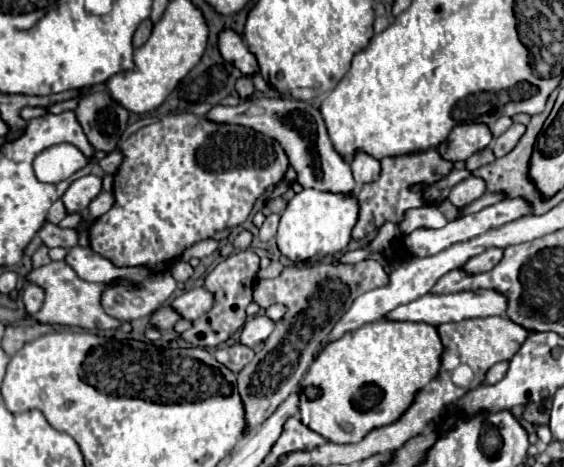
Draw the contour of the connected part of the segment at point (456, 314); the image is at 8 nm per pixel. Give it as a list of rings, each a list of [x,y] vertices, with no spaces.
[[[464,290],[464,292],[454,292],[454,294],[428,294],[422,296],[410,304],[402,304],[394,308],[386,318],[390,320],[408,320],[408,322],[426,322],[432,326],[440,326],[446,322],[460,322],[466,318],[484,318],[484,316],[506,316],[508,310],[508,296],[496,290]]]

